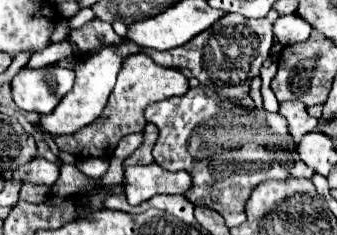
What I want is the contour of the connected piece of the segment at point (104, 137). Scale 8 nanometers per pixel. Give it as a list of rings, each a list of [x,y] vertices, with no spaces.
[[[134,54],[124,60],[124,66],[118,74],[116,88],[112,90],[112,96],[102,112],[88,128],[82,128],[82,132],[74,132],[74,136],[64,136],[64,146],[60,146],[60,138],[56,138],[56,146],[64,152],[74,154],[76,158],[110,158],[118,142],[134,132],[142,132],[146,126],[144,120],[144,108],[152,102],[166,100],[172,96],[184,96],[188,92],[188,78],[174,68],[164,68],[152,62],[146,54]]]

